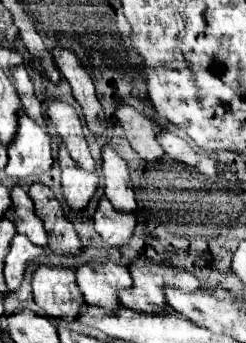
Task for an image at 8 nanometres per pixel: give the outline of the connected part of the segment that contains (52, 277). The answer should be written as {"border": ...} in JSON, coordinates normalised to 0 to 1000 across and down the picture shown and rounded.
{"border":[[[154,773],[130,796],[130,843],[138,878],[171,895],[171,913],[203,924],[301,930],[341,883],[301,790],[276,778]]]}

